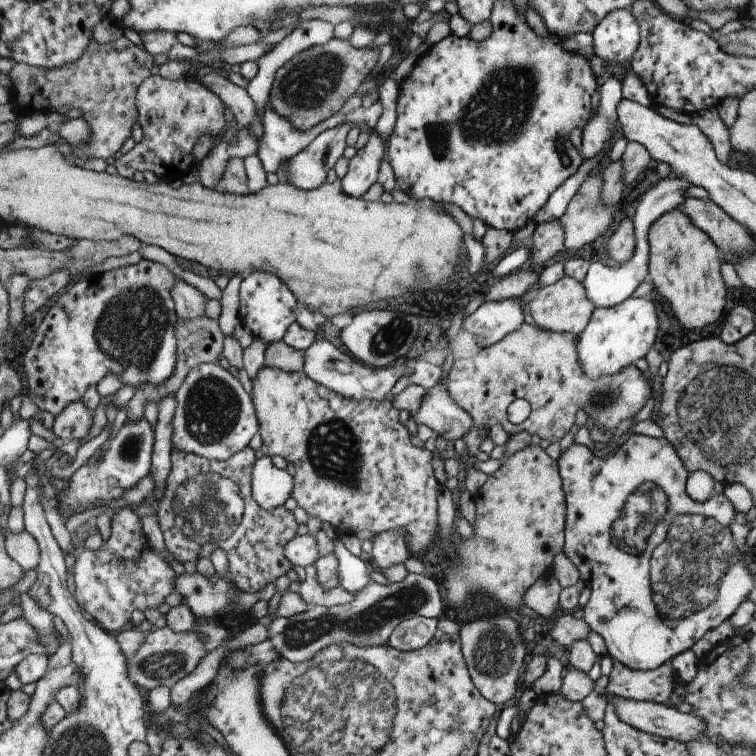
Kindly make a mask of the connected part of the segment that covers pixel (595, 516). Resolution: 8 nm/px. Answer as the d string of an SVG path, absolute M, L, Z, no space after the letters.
M629 432L611 456L609 454L601 456L591 444L589 446L587 444L571 444L565 452L559 454L559 458L555 462L559 466L561 490L563 490L563 496L565 496L565 544L563 544L563 554L577 566L581 580L591 590L589 602L583 608L583 612L585 612L583 620L589 624L591 632L597 632L605 640L609 658L613 662L621 662L623 666L627 666L631 670L637 670L637 672L653 670L661 664L667 664L677 654L681 654L685 650L691 650L691 646L699 638L705 638L705 632L717 628L723 620L729 620L729 616L737 610L737 606L749 598L749 592L755 588L755 578L749 572L749 568L741 562L741 550L733 546L733 540L735 540L735 544L743 544L743 540L751 532L751 526L745 520L745 514L733 510L731 500L729 500L727 494L711 496L705 504L699 504L699 502L691 500L685 494L685 484L687 484L689 472L685 470L683 460L677 456L675 448L671 446L671 442L667 438L649 438L649 436L639 436L639 434Z

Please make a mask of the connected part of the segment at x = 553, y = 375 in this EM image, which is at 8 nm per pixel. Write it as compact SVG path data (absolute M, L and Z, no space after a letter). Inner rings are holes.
M523 324L497 344L483 348L473 358L455 360L447 372L447 392L449 398L471 416L475 428L491 430L499 424L509 436L525 430L551 444L575 430L581 422L589 422L589 426L597 424L599 428L605 426L607 430L617 428L621 420L637 416L651 398L651 386L635 364L617 376L591 382L577 362L577 336L557 334L529 324ZM515 398L523 398L531 404L531 414L519 426L509 424L505 418L505 408Z

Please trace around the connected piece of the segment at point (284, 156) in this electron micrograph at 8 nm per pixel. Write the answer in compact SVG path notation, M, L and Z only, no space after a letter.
M269 98L267 108L265 108L265 114L263 114L263 118L265 118L265 138L261 140L261 148L259 148L257 154L263 158L263 168L265 168L265 172L273 172L273 174L277 174L281 166L285 166L293 156L297 156L297 154L301 154L303 150L307 150L307 148L309 148L309 146L311 146L311 144L313 144L323 132L327 132L327 130L331 130L331 128L337 128L337 126L341 126L341 124L359 126L361 122L365 122L365 124L369 126L369 130L375 130L377 122L381 122L383 114L385 114L385 106L383 106L383 102L377 100L371 108L359 108L359 110L355 110L355 112L351 112L351 114L345 114L345 116L343 116L343 114L337 114L337 116L333 116L331 120L325 120L323 124L315 126L313 130L303 132L303 130L295 128L293 122L291 122L289 118L281 116L281 114L275 110L275 104L273 104L271 98Z

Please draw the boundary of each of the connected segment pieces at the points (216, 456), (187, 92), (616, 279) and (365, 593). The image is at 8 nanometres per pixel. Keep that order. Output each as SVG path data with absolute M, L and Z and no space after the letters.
M219 362L203 364L191 370L189 378L175 394L177 408L173 416L171 446L183 452L199 454L209 460L227 462L249 448L249 442L261 432L261 418L253 394L249 394L235 370L225 370Z
M161 74L151 76L139 90L139 124L143 128L143 142L135 144L129 154L121 156L115 162L117 172L129 180L133 180L137 172L147 170L167 184L185 180L201 164L201 160L195 156L195 148L201 144L203 136L223 136L221 132L227 126L225 106L225 100L197 78L183 78L175 82L163 78Z
M665 178L661 182L657 182L637 204L635 208L635 216L633 216L633 226L635 226L635 254L629 262L625 264L619 264L615 268L609 268L609 266L603 266L599 262L593 262L589 264L589 270L585 274L585 280L583 280L583 286L585 286L585 294L587 298L599 308L611 308L611 306L617 306L621 302L625 302L627 298L631 298L631 292L643 282L647 280L647 274L649 274L649 240L647 240L647 232L651 228L651 224L665 212L681 206L685 200L687 200L687 188L693 186L689 184L685 178Z
M407 574L397 584L371 582L359 594L355 594L355 600L351 604L345 606L335 606L335 608L313 606L309 612L299 614L295 618L277 616L267 628L269 630L267 640L281 650L285 660L291 660L295 664L305 664L317 660L317 656L325 648L341 642L349 642L359 648L389 646L393 632L403 620L413 616L439 620L441 614L443 614L443 600L439 596L435 582L421 574Z

